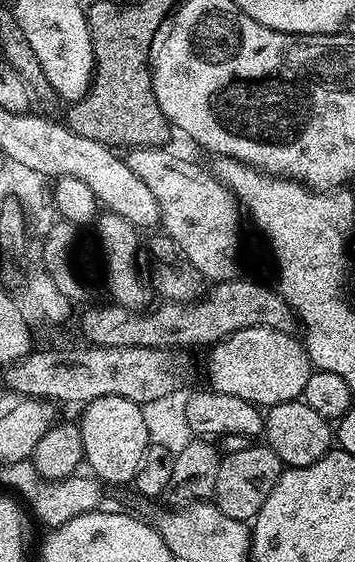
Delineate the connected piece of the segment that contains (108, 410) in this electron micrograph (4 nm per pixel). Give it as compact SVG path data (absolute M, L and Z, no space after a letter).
M107 395L88 402L82 409L85 410L81 413L79 424L88 472L106 486L128 486L135 479L150 445L141 406L131 403L131 399L119 399L119 395Z

